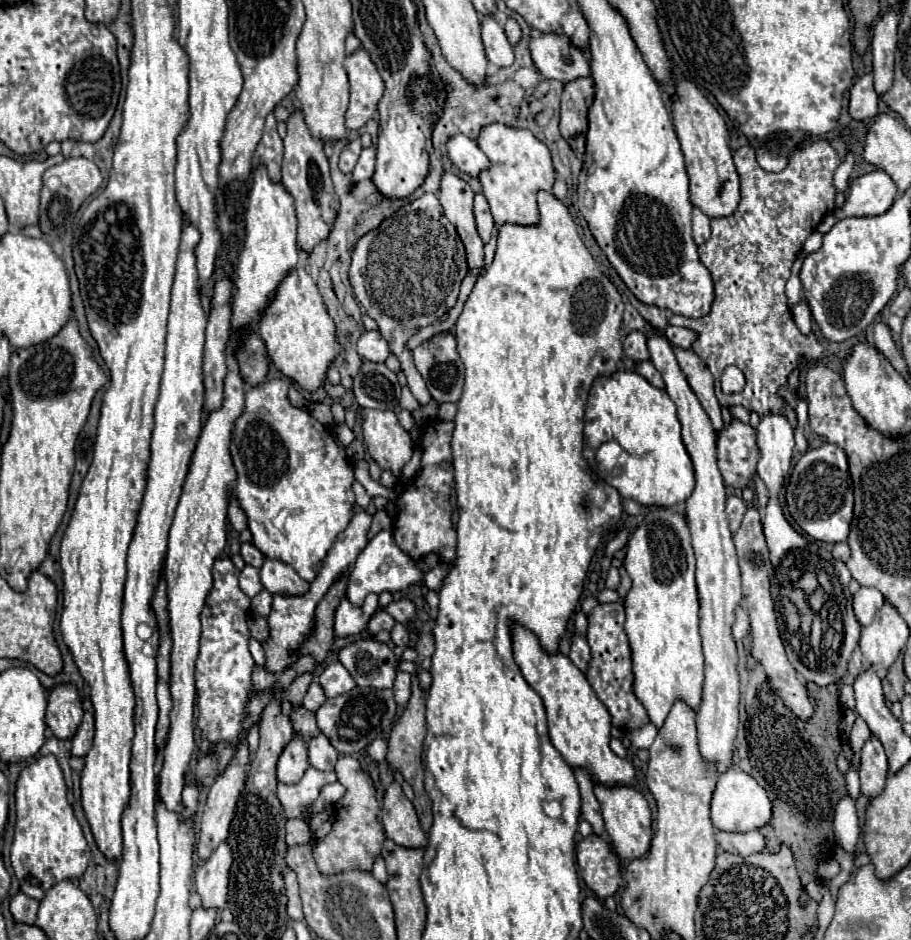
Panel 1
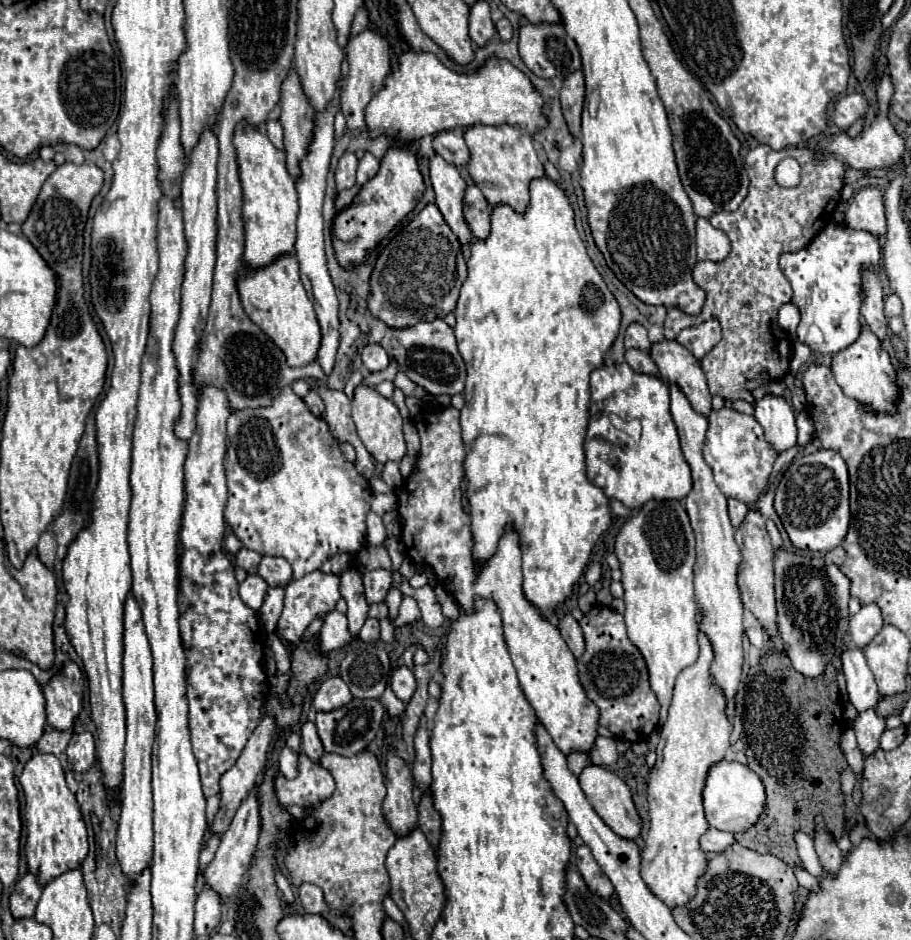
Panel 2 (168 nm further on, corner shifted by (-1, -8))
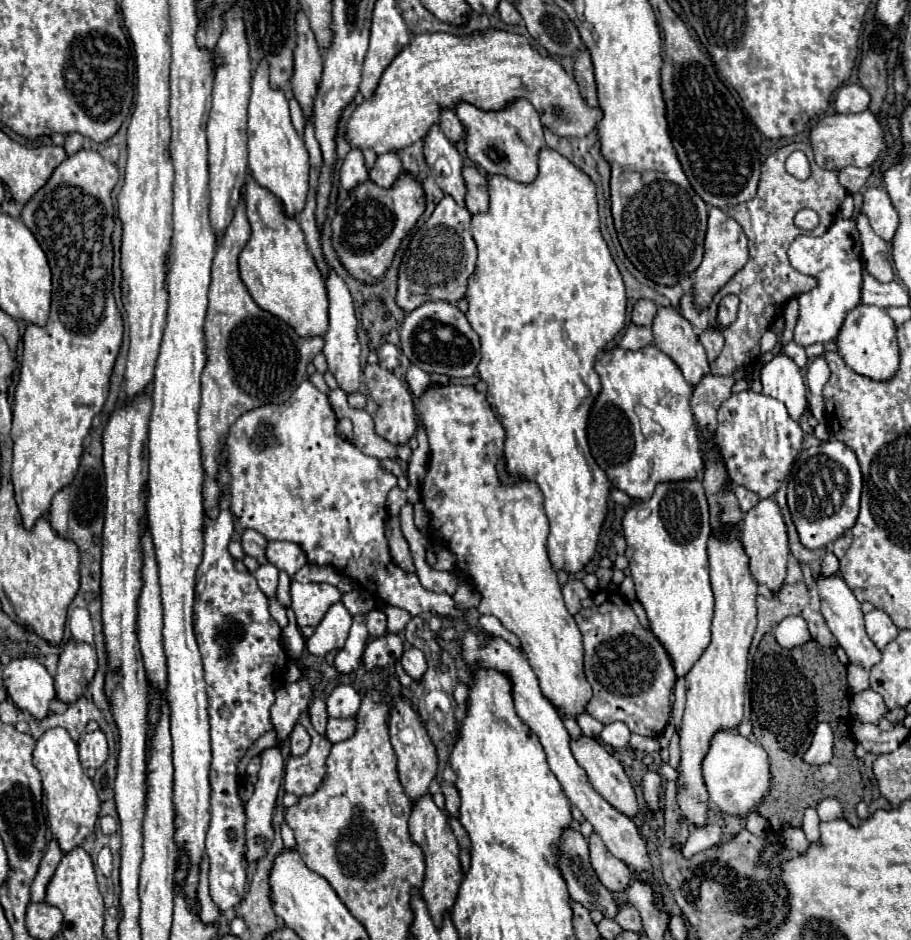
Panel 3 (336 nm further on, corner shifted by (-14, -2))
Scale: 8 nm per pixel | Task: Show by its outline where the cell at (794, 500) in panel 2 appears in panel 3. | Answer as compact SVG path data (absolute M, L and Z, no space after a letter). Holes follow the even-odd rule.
M832 439L802 451L788 479L788 507L800 541L808 549L820 549L842 537L858 519L862 473L856 453Z

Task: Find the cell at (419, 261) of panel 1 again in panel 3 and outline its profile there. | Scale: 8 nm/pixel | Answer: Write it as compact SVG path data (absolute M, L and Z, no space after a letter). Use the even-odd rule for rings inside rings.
M444 195L424 223L424 229L414 235L398 269L396 305L404 313L412 313L426 301L446 301L456 305L456 301L464 297L468 279L476 269L476 245L470 233L470 219L472 215L466 207L460 207L450 195Z

